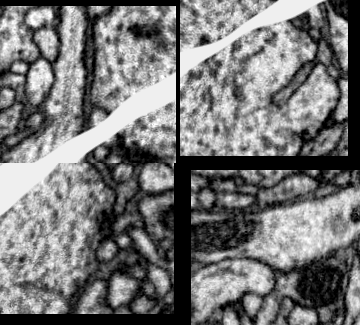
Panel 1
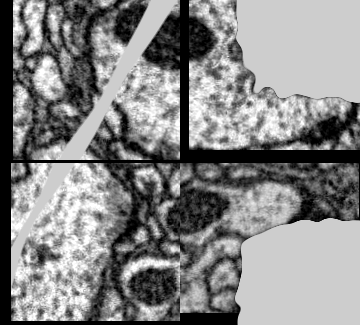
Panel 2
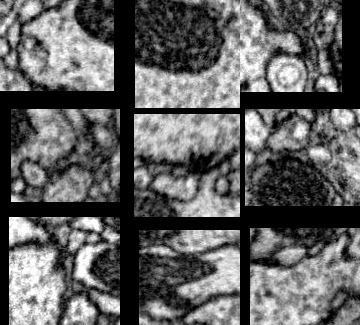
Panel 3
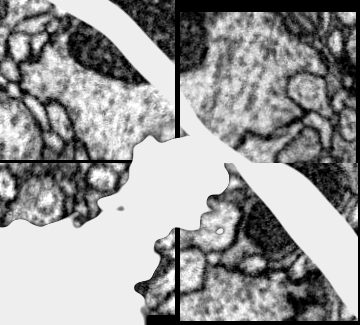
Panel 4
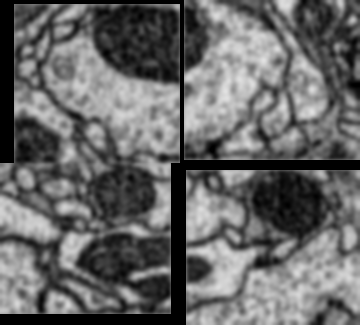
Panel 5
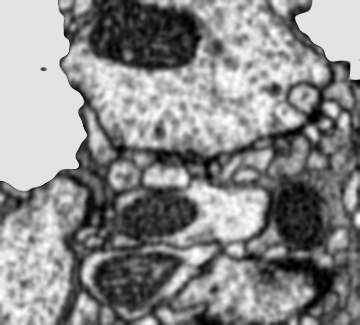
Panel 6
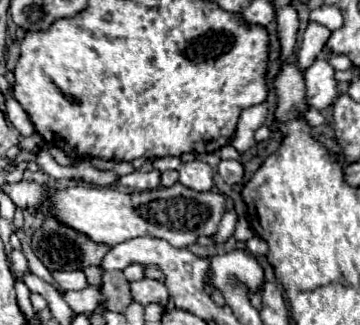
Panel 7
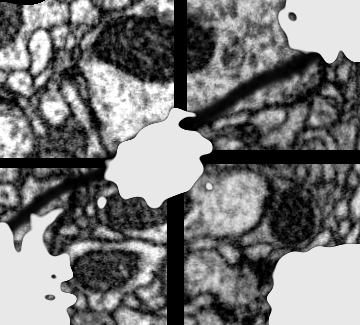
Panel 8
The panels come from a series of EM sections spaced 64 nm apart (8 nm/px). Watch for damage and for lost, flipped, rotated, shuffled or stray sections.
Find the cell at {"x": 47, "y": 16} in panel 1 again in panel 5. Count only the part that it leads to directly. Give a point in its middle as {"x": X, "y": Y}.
{"x": 63, "y": 31}

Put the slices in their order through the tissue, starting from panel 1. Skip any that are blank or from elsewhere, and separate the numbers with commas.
1, 7, 2, 8, 6, 4, 3, 5

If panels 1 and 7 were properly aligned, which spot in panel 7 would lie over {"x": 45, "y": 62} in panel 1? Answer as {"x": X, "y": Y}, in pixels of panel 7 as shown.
{"x": 317, "y": 61}

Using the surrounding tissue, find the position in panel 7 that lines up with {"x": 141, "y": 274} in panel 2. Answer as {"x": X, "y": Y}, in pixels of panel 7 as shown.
{"x": 247, "y": 269}

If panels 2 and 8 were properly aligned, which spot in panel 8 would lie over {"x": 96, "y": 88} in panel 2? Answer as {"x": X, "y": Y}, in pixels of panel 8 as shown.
{"x": 91, "y": 106}

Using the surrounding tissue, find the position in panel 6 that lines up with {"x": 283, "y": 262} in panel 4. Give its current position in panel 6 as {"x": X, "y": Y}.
{"x": 307, "y": 246}

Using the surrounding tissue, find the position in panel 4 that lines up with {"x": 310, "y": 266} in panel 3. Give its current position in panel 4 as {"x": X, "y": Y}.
{"x": 273, "y": 272}

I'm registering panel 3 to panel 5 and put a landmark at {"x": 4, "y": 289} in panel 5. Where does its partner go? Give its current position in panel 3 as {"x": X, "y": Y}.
{"x": 16, "y": 300}

